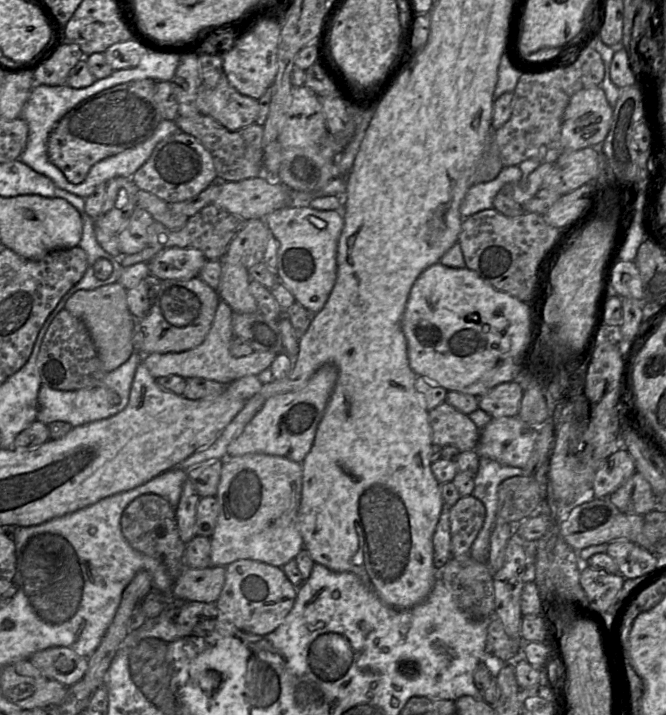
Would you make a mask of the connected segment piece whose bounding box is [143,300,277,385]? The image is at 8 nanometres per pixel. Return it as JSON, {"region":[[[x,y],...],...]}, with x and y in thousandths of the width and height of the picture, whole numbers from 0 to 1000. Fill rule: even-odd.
{"region":[[[332,420],[318,457],[309,470],[308,476],[290,488],[275,492],[254,494],[225,494],[215,497],[215,508],[234,530],[254,524],[269,524],[275,529],[308,529],[323,531],[336,538],[344,538],[348,534],[372,526],[387,524],[398,516],[404,515],[416,495],[405,491],[381,491],[378,495],[365,499],[351,499],[345,494],[345,480],[353,471],[348,460],[350,434],[336,421]]]}

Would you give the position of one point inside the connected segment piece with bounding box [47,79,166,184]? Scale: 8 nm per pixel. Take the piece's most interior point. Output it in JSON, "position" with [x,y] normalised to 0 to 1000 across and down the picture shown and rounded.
{"position":[179,165]}

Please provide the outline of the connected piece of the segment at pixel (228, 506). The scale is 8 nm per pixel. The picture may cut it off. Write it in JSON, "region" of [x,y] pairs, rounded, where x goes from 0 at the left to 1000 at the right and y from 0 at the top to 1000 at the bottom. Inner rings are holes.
{"region":[[[375,634],[335,643],[324,690],[329,719],[317,757],[317,792],[377,782],[423,793],[456,766],[444,737],[452,701],[453,648],[414,636]]]}

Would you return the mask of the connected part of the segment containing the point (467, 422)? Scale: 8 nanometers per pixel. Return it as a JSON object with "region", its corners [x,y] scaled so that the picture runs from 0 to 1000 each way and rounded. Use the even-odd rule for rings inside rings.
{"region":[[[670,561],[644,575],[644,590],[650,621],[680,622],[692,632],[713,629],[721,601],[700,579]]]}

